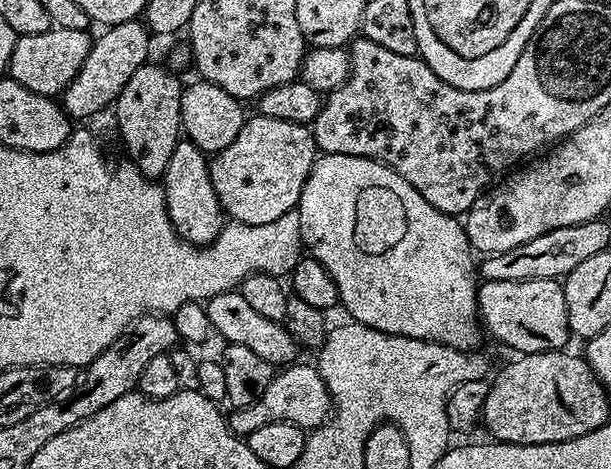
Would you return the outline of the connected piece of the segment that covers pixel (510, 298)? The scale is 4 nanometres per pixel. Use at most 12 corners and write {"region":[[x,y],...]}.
{"region":[[487,280],[478,318],[514,354],[572,340],[558,280]]}

